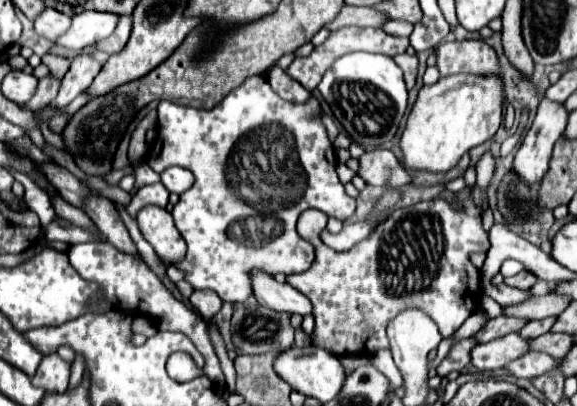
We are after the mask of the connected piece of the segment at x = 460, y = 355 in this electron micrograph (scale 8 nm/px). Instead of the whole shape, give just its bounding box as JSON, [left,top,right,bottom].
[437,340,475,378]

